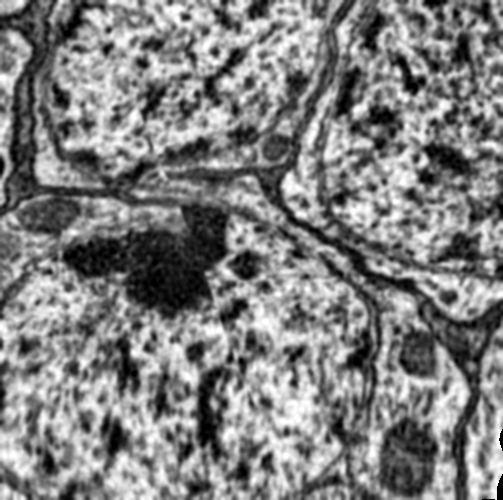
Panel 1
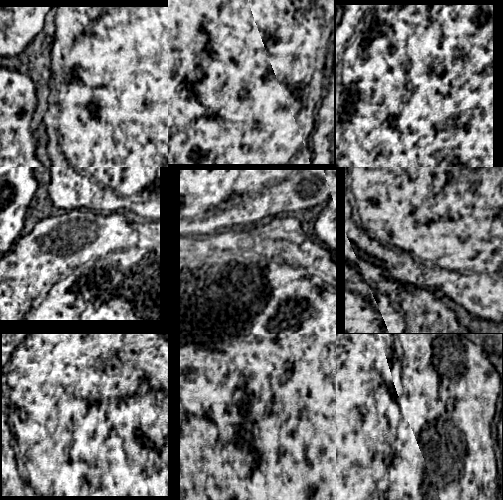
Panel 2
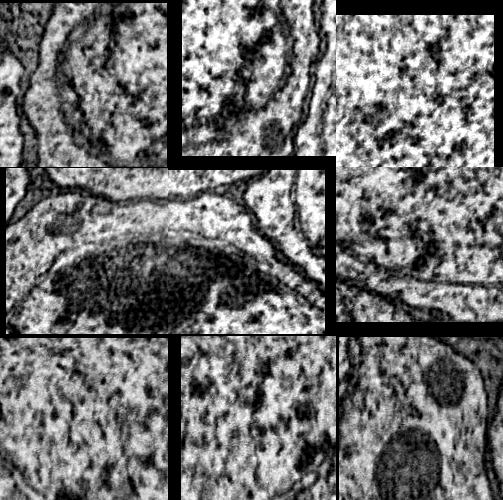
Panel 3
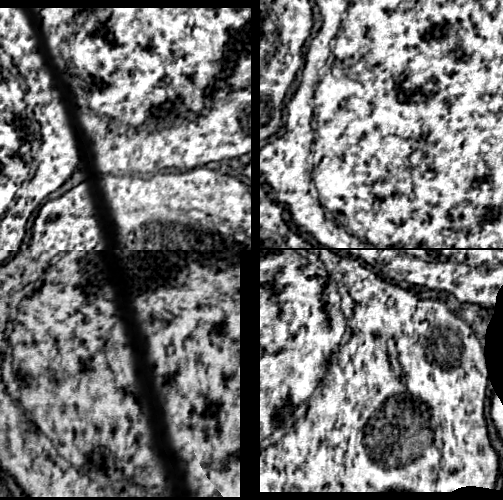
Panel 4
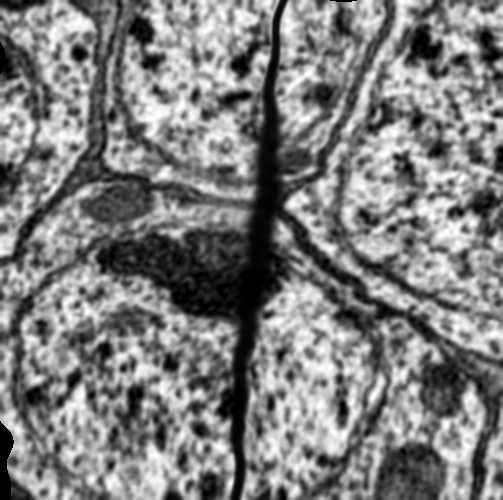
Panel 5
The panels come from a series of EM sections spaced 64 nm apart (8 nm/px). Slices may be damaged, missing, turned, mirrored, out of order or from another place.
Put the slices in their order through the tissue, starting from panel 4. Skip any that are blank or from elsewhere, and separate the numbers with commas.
4, 3, 5, 2, 1

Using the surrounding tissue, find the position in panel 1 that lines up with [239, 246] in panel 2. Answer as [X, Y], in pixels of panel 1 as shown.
[203, 189]

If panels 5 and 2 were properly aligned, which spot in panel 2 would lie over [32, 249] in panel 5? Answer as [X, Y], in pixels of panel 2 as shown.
[5, 290]

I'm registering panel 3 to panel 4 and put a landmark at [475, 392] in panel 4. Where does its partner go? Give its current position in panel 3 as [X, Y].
[478, 424]

